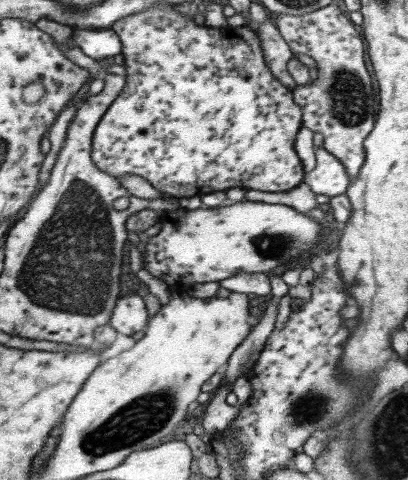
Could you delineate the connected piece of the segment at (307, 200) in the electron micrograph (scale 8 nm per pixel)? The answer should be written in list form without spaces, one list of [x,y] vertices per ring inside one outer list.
[[[304,180],[299,186],[287,192],[263,192],[261,190],[248,190],[247,200],[251,202],[267,202],[267,204],[284,204],[294,209],[311,212],[317,206],[317,193]]]

